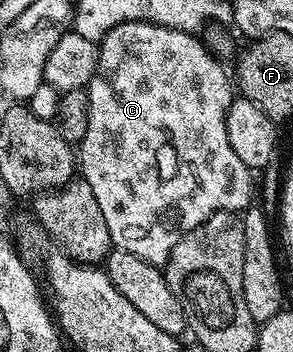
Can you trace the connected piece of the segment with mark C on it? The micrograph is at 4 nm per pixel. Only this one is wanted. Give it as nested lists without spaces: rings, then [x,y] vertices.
[[[125,21],[108,30],[100,39],[100,44],[97,46],[98,65],[94,69],[94,77],[85,88],[88,99],[88,131],[84,133],[84,139],[76,149],[76,157],[80,162],[81,180],[86,181],[88,187],[92,187],[92,195],[96,195],[96,203],[100,203],[104,223],[108,223],[111,246],[128,251],[144,259],[149,265],[159,267],[165,266],[170,258],[172,247],[180,243],[185,233],[200,227],[214,213],[245,211],[251,208],[253,201],[250,200],[254,197],[254,181],[250,178],[253,177],[252,171],[244,163],[240,163],[236,151],[232,151],[232,143],[228,143],[226,112],[236,96],[232,88],[231,74],[229,77],[225,67],[222,66],[225,64],[198,40],[199,38],[193,33],[160,27],[147,21]]]

